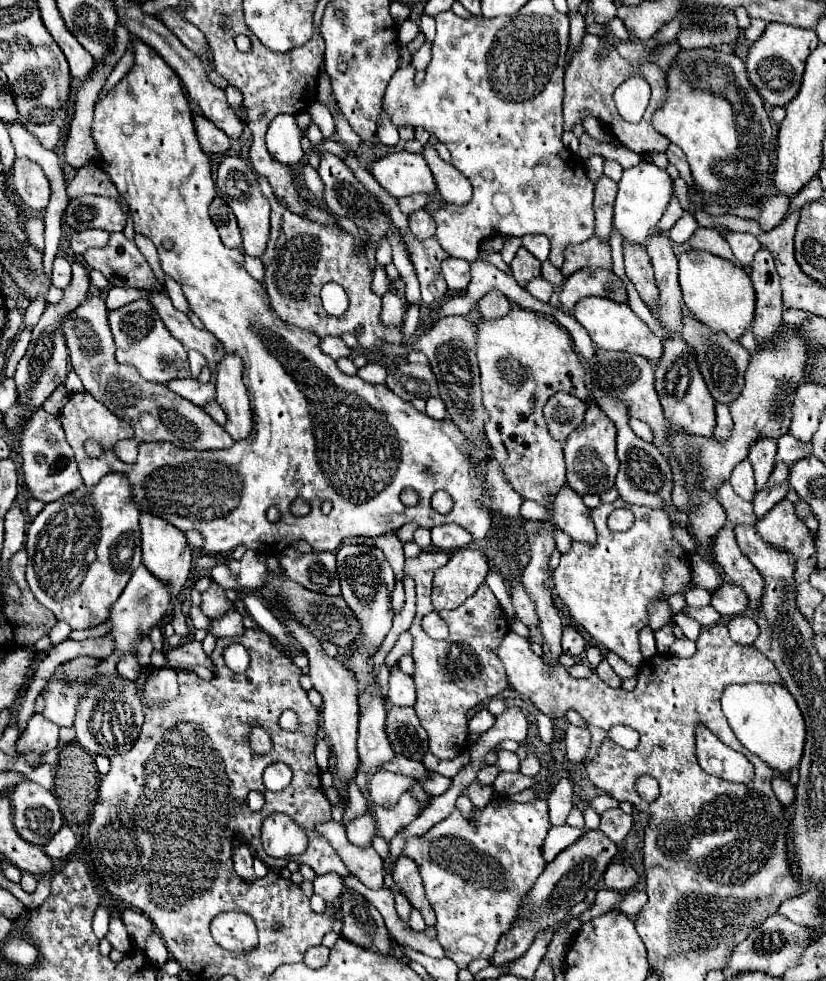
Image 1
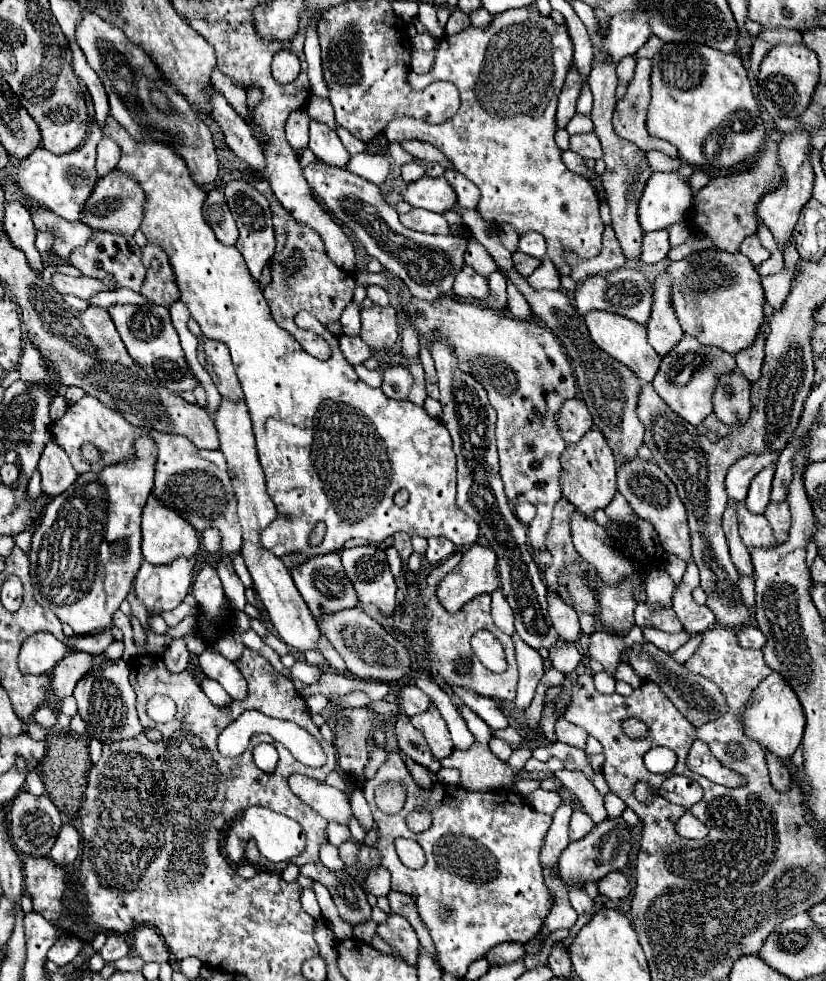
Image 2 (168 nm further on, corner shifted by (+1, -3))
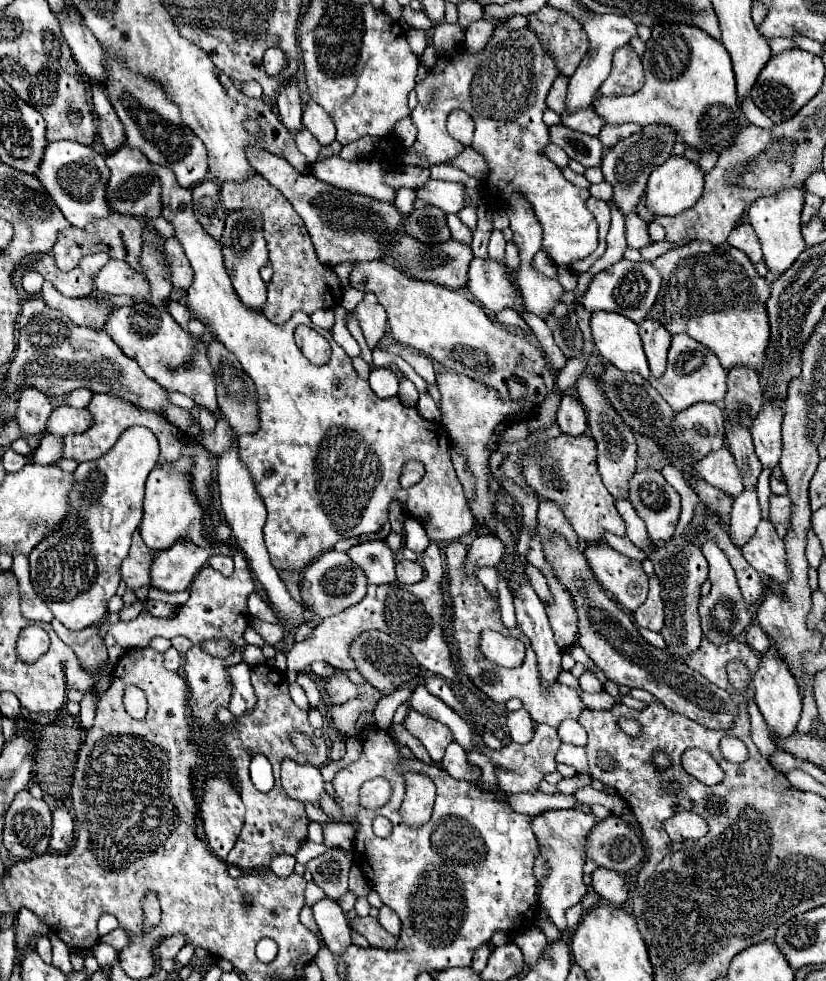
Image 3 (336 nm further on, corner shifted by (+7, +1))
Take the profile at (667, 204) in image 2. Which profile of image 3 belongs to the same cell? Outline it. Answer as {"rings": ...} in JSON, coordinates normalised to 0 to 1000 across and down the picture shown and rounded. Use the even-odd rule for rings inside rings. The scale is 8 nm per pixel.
{"rings":[[[812,159],[805,167],[793,171],[788,175],[788,179],[786,179],[783,194],[781,194],[783,212],[793,220],[817,220],[817,218],[824,218],[827,214],[837,212],[846,204],[846,200],[851,196],[851,181],[854,181],[854,177],[844,169],[844,165],[837,165],[837,163],[827,161],[827,159]]]}

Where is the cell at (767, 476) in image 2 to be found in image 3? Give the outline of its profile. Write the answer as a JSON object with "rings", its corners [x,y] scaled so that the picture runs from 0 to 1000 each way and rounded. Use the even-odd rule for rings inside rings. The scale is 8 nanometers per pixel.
{"rings":[[[902,499],[887,510],[887,520],[883,528],[883,546],[885,552],[897,559],[912,544],[919,534],[921,522],[919,522],[919,512],[916,512],[916,502],[914,499]]]}

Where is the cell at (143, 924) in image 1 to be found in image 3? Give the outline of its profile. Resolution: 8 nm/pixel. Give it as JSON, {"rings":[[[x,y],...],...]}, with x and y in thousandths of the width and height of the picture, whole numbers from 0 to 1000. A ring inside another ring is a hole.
{"rings":[[[209,952],[195,960],[195,964],[188,966],[188,975],[192,977],[212,977],[214,970],[226,962],[226,956],[222,952]]]}

